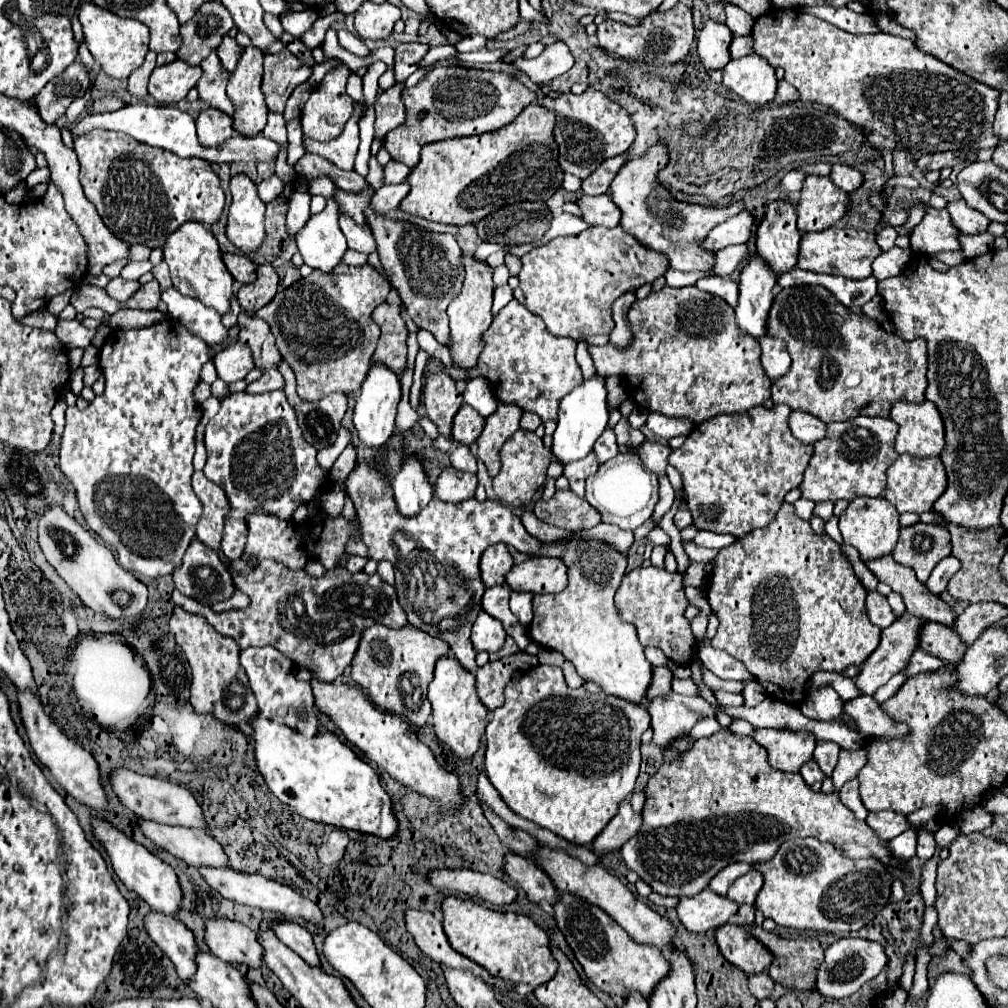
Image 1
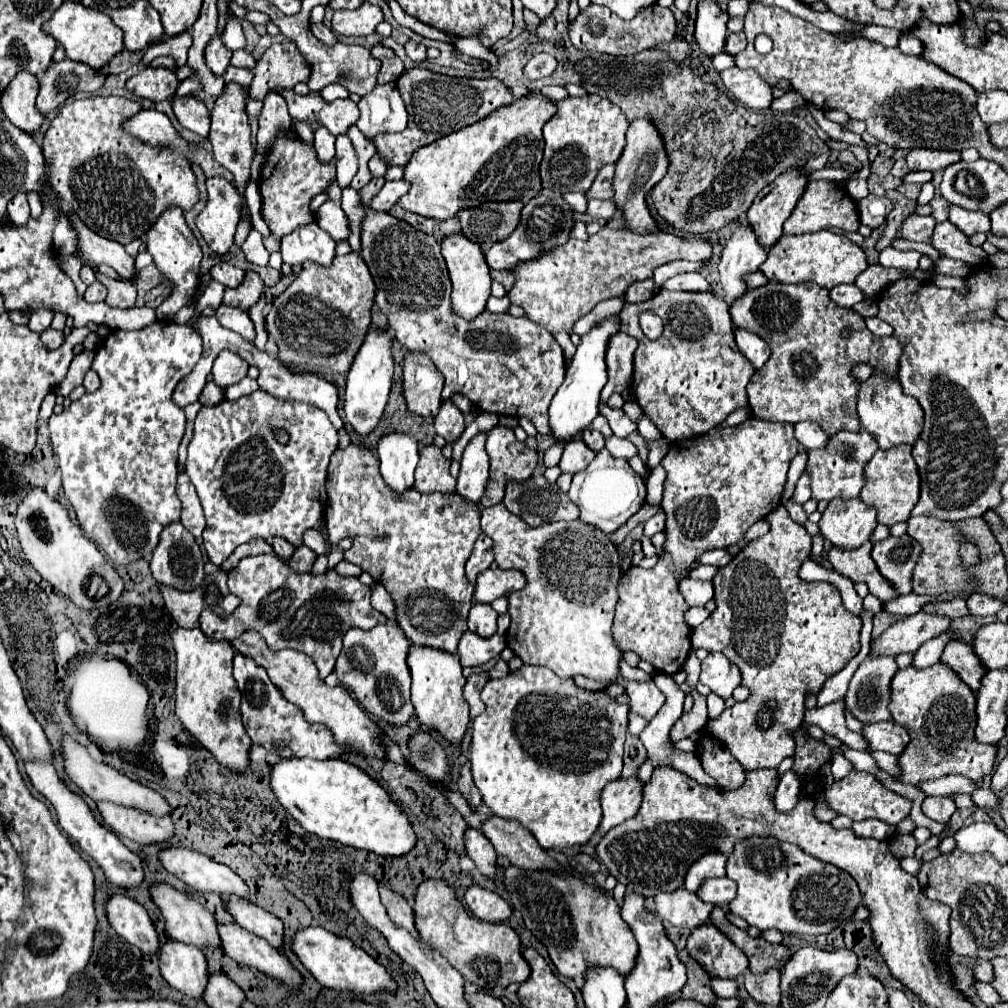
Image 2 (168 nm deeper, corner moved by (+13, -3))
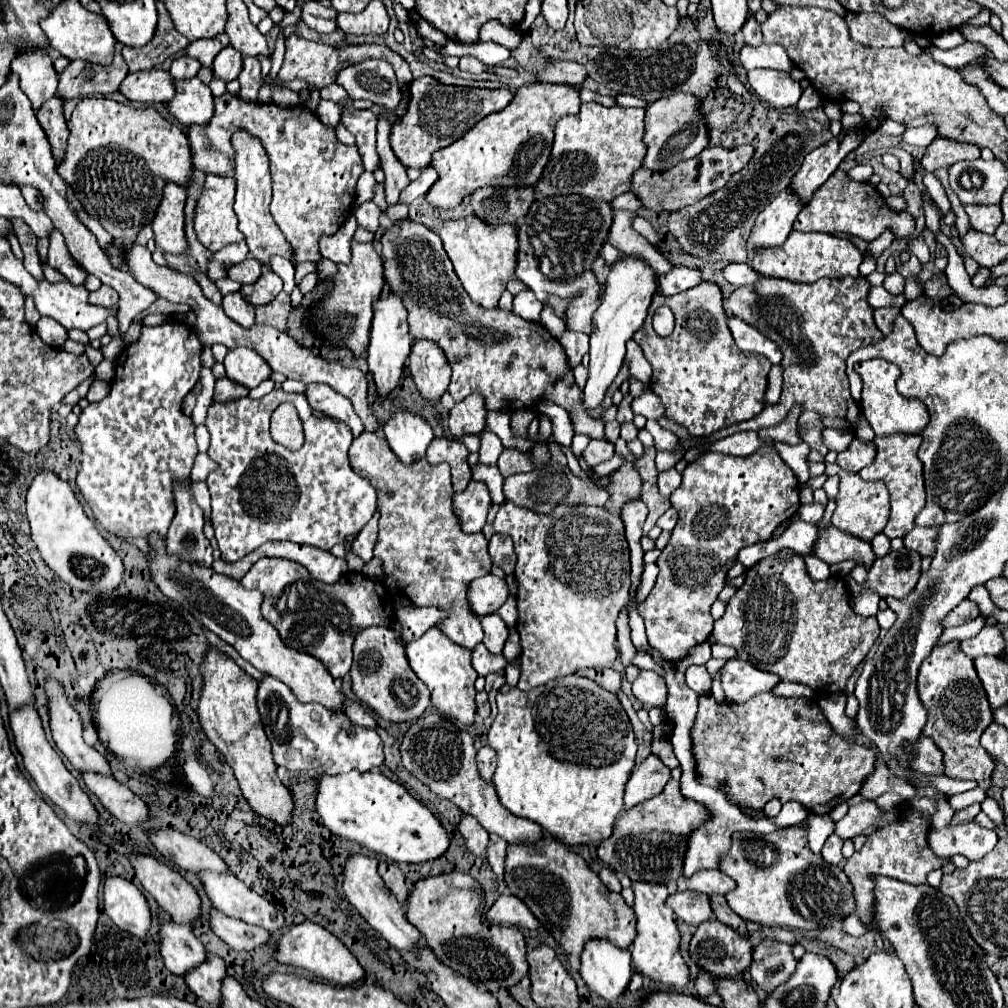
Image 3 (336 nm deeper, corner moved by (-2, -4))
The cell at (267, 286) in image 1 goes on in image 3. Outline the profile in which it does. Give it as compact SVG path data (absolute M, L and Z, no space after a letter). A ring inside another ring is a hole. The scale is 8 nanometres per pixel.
M264 272L254 284L242 286L240 294L252 306L262 306L272 302L282 290L282 280L274 272Z

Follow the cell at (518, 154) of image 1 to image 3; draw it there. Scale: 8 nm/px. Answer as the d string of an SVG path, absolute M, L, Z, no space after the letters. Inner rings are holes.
M526 84L518 88L514 100L500 112L480 120L468 134L454 144L434 152L430 166L438 172L436 184L426 200L438 208L456 208L476 188L484 186L534 186L550 160L552 132L562 116L578 114L578 90L568 84Z

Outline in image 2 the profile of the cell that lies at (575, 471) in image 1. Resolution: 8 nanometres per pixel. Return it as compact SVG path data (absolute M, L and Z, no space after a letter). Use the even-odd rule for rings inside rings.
M583 439L579 441L571 441L565 451L563 451L563 457L561 457L561 471L569 471L569 473L577 473L581 469L585 469L593 459L595 459L595 451L589 449Z

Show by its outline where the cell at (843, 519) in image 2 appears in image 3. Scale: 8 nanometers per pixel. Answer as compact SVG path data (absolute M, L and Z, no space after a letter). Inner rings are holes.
M844 470L838 476L840 476L840 492L836 498L836 510L832 516L832 524L846 534L872 542L872 538L884 530L890 518L890 498L888 498L888 490L884 482L866 482L858 474L844 472Z

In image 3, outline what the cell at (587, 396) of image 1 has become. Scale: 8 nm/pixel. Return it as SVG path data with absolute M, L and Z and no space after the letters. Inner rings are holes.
M624 256L624 260L618 262L610 270L610 274L606 278L606 290L604 290L600 306L594 312L594 318L592 318L588 382L582 390L582 404L588 410L602 406L610 384L614 382L614 378L618 376L618 372L622 368L622 362L624 362L624 356L626 356L626 342L642 326L654 292L656 292L654 272L648 268L648 264L642 258Z

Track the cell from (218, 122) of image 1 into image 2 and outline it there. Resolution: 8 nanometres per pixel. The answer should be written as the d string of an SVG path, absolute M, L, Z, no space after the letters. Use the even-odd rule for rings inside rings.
M175 95L173 97L173 113L185 129L189 129L201 137L209 135L209 121L211 121L209 109L205 107L205 103L199 97Z

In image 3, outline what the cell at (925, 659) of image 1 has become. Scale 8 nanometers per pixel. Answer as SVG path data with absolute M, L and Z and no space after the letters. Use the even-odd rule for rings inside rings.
M988 624L976 636L960 642L960 650L970 658L984 656L984 654L998 656L1002 652L1002 648L1004 648L1004 638L1002 638L1000 630L996 626L988 626Z

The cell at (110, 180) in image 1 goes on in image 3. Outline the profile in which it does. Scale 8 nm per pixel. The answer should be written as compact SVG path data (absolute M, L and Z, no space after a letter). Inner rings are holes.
M84 98L74 108L68 130L68 146L58 164L58 174L68 182L68 186L72 186L86 214L98 220L102 228L116 240L134 242L142 226L152 222L166 182L176 182L184 188L188 188L192 182L194 164L186 134L154 108L134 108L108 98Z

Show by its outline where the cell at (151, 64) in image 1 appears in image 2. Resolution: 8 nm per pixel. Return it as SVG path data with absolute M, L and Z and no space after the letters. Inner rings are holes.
M181 33L181 35L177 35L177 37L167 39L167 41L155 43L151 49L145 51L143 63L149 65L149 63L151 63L155 57L159 57L159 55L171 55L171 57L177 61L177 65L181 67L181 65L187 63L187 51L189 51L189 47L191 47L191 41L193 41L193 39L191 39L191 33Z

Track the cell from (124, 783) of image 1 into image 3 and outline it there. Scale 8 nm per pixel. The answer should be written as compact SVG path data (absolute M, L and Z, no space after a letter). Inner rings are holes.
M48 680L46 692L50 696L48 708L50 708L52 738L58 746L58 750L82 774L92 770L96 774L110 774L112 776L110 762L96 748L90 748L84 742L82 720L80 720L78 712L68 704L62 686L56 680Z

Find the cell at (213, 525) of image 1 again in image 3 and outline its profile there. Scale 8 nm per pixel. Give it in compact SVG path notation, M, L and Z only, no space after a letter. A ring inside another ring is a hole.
M192 482L192 484L190 484L190 490L192 490L192 494L194 494L196 504L202 508L204 518L210 520L210 518L212 518L212 514L210 514L212 508L210 508L210 492L208 492L206 482Z

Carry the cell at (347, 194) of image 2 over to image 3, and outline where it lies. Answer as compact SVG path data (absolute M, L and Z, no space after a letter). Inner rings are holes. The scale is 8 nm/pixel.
M368 200L368 202L360 204L360 208L356 212L356 222L360 228L376 232L380 228L380 216L382 216L382 210L372 200Z

